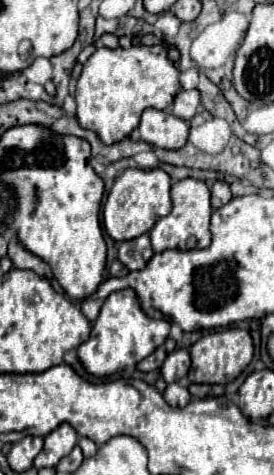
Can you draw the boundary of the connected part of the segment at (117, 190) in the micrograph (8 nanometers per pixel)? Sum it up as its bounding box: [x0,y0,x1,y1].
[102,169,172,241]

